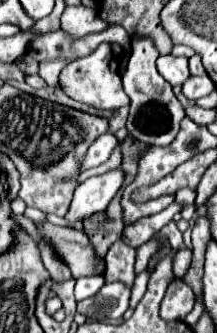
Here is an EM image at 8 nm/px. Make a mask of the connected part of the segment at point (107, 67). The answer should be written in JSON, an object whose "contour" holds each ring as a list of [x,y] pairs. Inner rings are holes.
{"contour":[[[109,42],[99,44],[89,56],[83,56],[83,58],[71,62],[69,66],[65,66],[59,80],[61,80],[63,90],[69,98],[83,102],[87,106],[93,106],[99,110],[117,110],[117,108],[129,104],[129,98],[121,86],[119,50],[115,44],[109,44]]]}

